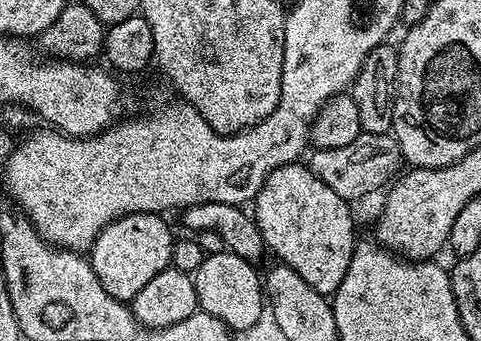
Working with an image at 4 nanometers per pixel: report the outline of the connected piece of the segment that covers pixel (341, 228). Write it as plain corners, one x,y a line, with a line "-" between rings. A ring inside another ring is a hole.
305,163
284,165
271,175
263,183
263,187
257,192
251,205
251,216
257,222
259,231
265,240
266,250
274,253
276,260
282,265
291,267
303,283
315,287
315,291
332,295
336,293
339,283
343,283
343,275
347,275
347,267
351,263
355,236
353,237
353,213
349,210
350,202
341,198
323,183

